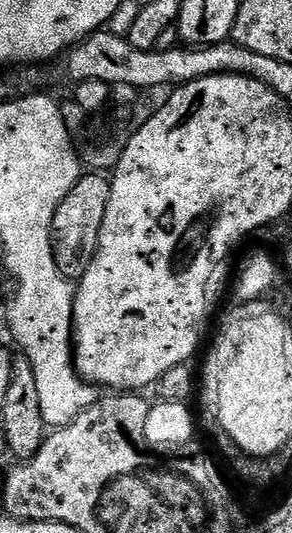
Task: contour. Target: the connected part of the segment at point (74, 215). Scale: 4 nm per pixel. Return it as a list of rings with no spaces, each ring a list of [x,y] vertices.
[[[86,172],[76,188],[64,196],[60,208],[56,208],[50,238],[54,242],[56,268],[60,268],[65,278],[81,280],[84,272],[88,272],[88,264],[92,264],[100,240],[100,228],[104,224],[109,195],[110,178],[98,172]]]

